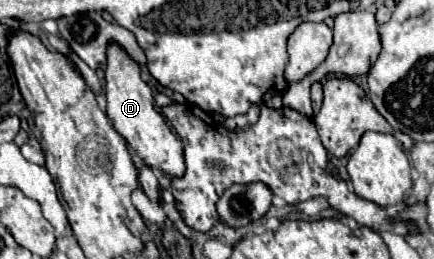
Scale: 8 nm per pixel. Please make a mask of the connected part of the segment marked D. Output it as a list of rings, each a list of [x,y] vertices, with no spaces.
[[[111,44],[107,50],[107,70],[105,70],[105,96],[107,96],[107,116],[113,128],[127,140],[141,162],[149,168],[159,168],[165,176],[181,178],[185,174],[181,140],[171,126],[167,126],[165,116],[159,106],[155,106],[151,88],[141,80],[139,66],[119,48]]]

